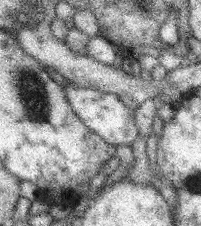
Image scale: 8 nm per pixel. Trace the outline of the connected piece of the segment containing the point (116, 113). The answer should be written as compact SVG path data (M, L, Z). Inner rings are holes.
M72 83L65 86L66 98L74 107L78 116L85 121L94 132L97 132L106 142L113 145L130 145L136 138L136 127L132 120L130 108L120 100L120 96L104 92L95 88L86 88L82 85Z

